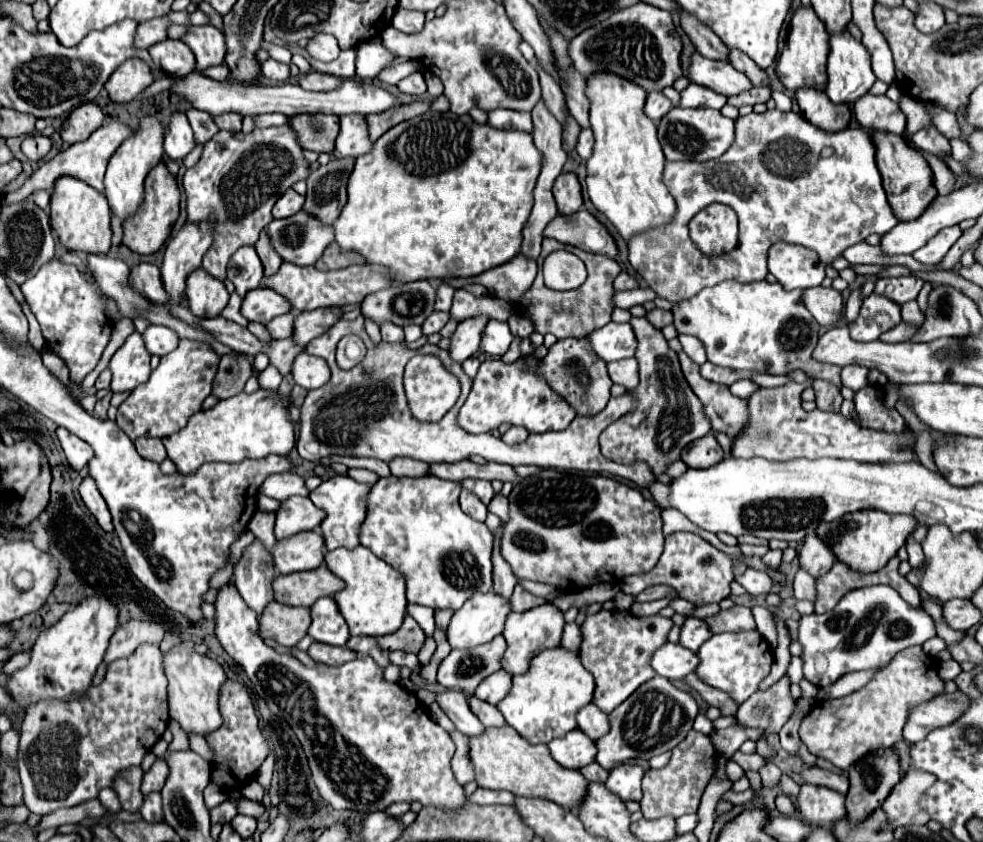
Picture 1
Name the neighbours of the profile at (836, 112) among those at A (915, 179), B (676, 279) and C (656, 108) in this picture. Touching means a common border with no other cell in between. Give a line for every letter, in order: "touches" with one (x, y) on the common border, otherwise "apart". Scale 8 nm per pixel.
A: apart
B: touches (819, 126)
C: apart

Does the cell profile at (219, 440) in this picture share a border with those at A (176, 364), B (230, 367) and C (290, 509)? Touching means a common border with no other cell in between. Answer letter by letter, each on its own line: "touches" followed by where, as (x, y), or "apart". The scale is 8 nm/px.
A: touches (182, 426)
B: touches (231, 396)
C: apart

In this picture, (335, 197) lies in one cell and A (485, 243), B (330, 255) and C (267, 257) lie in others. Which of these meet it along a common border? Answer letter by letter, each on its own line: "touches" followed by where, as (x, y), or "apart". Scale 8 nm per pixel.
A: touches (346, 193)
B: apart
C: apart

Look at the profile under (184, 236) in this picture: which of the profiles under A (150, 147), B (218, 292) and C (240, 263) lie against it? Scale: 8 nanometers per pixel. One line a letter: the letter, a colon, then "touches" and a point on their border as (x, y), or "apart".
A: apart
B: touches (186, 283)
C: apart

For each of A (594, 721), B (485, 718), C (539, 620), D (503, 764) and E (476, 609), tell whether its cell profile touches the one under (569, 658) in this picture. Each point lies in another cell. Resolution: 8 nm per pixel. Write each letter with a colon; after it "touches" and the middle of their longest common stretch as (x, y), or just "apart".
A: touches (577, 712)
B: touches (501, 714)
C: touches (533, 657)
D: touches (523, 737)
E: apart

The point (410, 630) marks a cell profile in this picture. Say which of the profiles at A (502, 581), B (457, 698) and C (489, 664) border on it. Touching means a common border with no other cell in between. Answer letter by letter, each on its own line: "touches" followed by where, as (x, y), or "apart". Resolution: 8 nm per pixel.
A: apart
B: apart
C: apart

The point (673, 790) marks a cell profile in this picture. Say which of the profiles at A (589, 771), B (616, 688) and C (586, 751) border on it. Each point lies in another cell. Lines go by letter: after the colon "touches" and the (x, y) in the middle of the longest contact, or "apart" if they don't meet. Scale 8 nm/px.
A: apart
B: apart
C: apart

